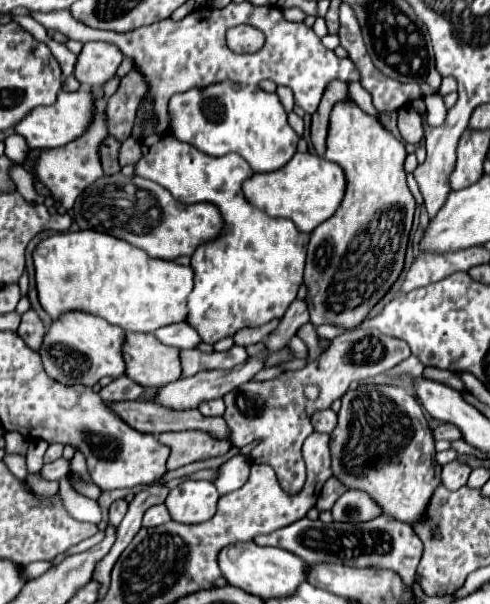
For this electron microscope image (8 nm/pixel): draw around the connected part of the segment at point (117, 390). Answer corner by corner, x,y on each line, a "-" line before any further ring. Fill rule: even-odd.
127,375
113,379
107,387
99,391
103,401
125,401
125,399
139,399
145,389
131,381

